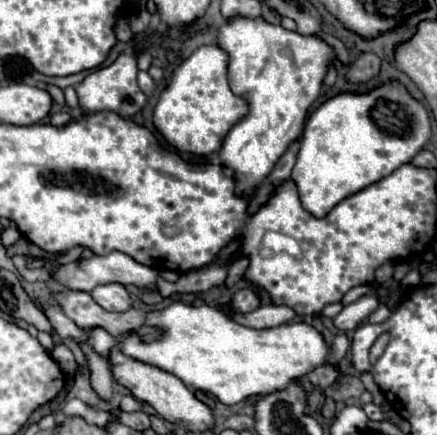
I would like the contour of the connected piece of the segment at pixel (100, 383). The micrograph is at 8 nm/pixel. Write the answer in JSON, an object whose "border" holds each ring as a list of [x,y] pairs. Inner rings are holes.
{"border":[[[80,348],[82,354],[88,360],[88,372],[90,372],[90,386],[96,392],[96,396],[104,402],[108,402],[112,398],[112,372],[110,372],[110,364],[106,360],[100,360],[100,356],[96,356],[96,352],[92,352],[92,348]]]}

